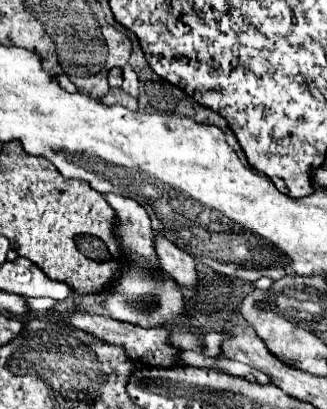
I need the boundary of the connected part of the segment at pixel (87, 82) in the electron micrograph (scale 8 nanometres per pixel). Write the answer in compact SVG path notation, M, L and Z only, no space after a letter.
M100 68L98 74L82 76L82 78L76 82L76 86L78 86L84 94L90 94L90 96L94 96L94 98L102 98L102 96L108 94L108 88L110 88L108 82L104 80L104 72L106 72L106 68Z

